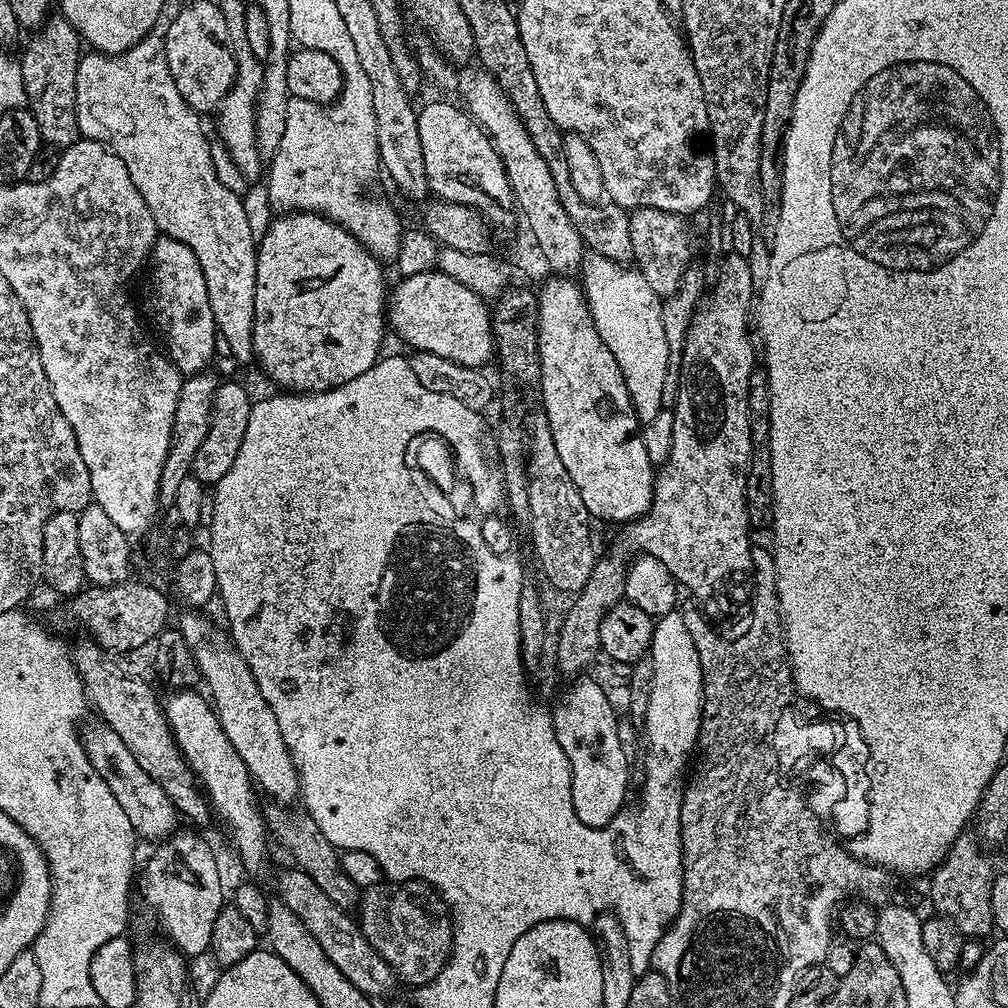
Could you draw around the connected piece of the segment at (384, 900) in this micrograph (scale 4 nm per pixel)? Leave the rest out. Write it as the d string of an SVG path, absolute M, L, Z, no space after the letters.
M381 882L363 889L358 905L362 934L378 950L401 981L411 986L428 984L452 955L452 914L440 893L415 892L404 882Z

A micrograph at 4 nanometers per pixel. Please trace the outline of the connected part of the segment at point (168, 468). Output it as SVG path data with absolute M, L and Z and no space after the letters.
M211 371L195 372L192 376L184 376L178 390L178 406L174 406L174 426L170 438L170 450L166 454L166 462L162 462L162 478L158 486L158 498L161 505L175 505L178 498L178 485L182 478L190 475L194 454L206 442L206 430L210 430L212 403L216 393L217 377L211 376Z

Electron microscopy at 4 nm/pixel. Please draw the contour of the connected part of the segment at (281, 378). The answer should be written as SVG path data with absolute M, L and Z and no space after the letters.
M290 212L277 215L277 220L259 237L256 245L256 289L254 290L254 318L252 319L252 351L255 359L260 360L264 372L277 384L277 389L287 390L292 394L305 392L328 392L331 388L342 386L360 374L366 374L370 366L381 359L380 347L384 344L386 333L386 287L384 288L384 272L381 261L371 256L341 224L335 224L318 212Z

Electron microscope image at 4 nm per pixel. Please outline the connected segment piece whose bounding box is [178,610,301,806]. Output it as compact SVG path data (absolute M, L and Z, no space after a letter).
M188 610L185 613L178 622L178 629L194 654L201 681L205 685L208 683L207 695L222 722L226 738L230 738L230 746L234 746L234 750L238 750L238 758L246 762L246 770L261 793L264 791L266 795L273 796L276 799L273 801L281 805L291 805L291 800L301 795L300 776L296 772L292 752L282 738L282 730L278 730L278 718L274 718L274 710L270 710L264 692L258 690L258 682L250 666L223 627L215 628L206 617L200 616L204 614L199 611Z

